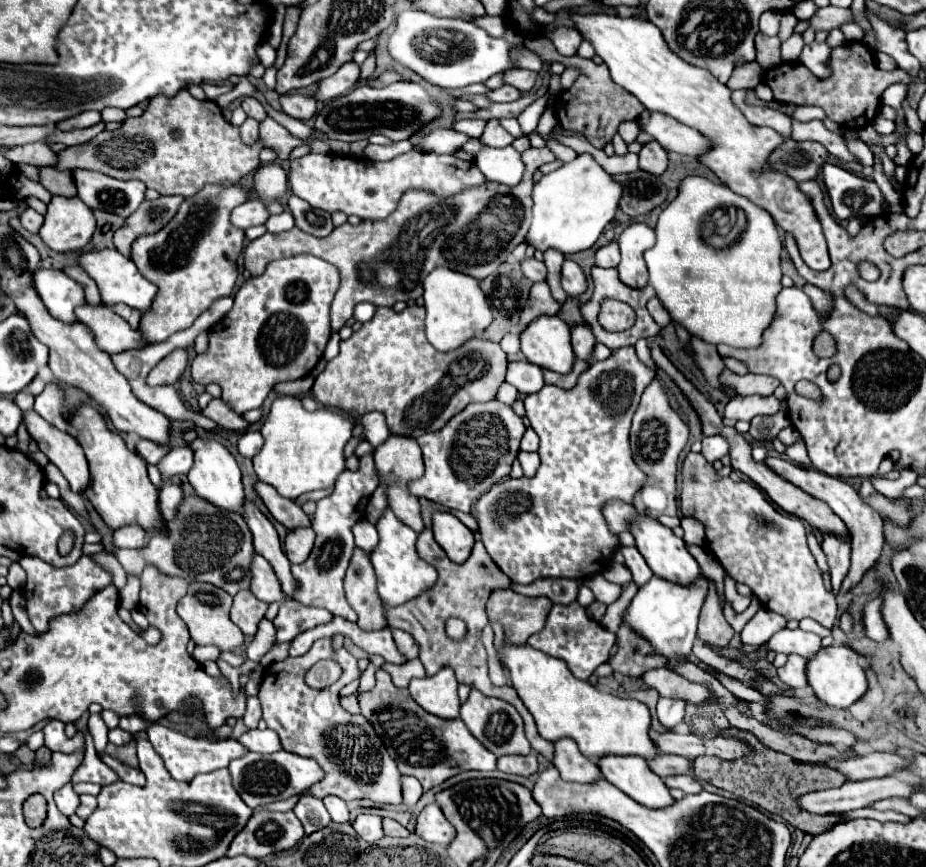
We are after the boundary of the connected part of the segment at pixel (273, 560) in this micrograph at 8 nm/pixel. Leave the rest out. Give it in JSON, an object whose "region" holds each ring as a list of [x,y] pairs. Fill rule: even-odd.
{"region":[[[245,497],[241,513],[243,513],[243,519],[247,521],[247,525],[253,533],[255,553],[263,555],[271,563],[271,567],[275,569],[275,573],[281,581],[283,593],[291,599],[291,591],[295,589],[295,583],[291,579],[291,563],[289,563],[289,559],[285,557],[285,553],[281,549],[281,543],[279,543],[279,537],[277,537],[277,531],[275,531],[273,523],[247,497]]]}

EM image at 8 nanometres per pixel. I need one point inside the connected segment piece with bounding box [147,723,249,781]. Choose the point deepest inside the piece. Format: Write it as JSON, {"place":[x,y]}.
{"place":[183,756]}

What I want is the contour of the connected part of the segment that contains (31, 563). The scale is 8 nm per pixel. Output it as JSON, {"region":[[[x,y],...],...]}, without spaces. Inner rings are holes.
{"region":[[[23,555],[19,559],[19,565],[27,573],[27,583],[23,587],[23,595],[27,599],[27,613],[29,613],[33,627],[39,633],[47,633],[49,621],[53,617],[81,611],[95,593],[99,593],[101,589],[113,583],[113,575],[107,569],[103,569],[91,555],[83,555],[79,563],[71,567],[63,567],[63,569],[55,569],[43,563],[39,557],[29,557],[29,555]]]}

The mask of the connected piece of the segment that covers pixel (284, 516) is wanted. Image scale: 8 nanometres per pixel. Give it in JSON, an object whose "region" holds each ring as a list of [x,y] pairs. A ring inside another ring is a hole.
{"region":[[[257,483],[257,493],[261,495],[263,503],[267,505],[269,513],[281,523],[285,525],[287,531],[299,529],[299,527],[309,527],[309,517],[301,511],[301,507],[291,501],[291,499],[283,499],[275,489],[271,489],[267,483]]]}

